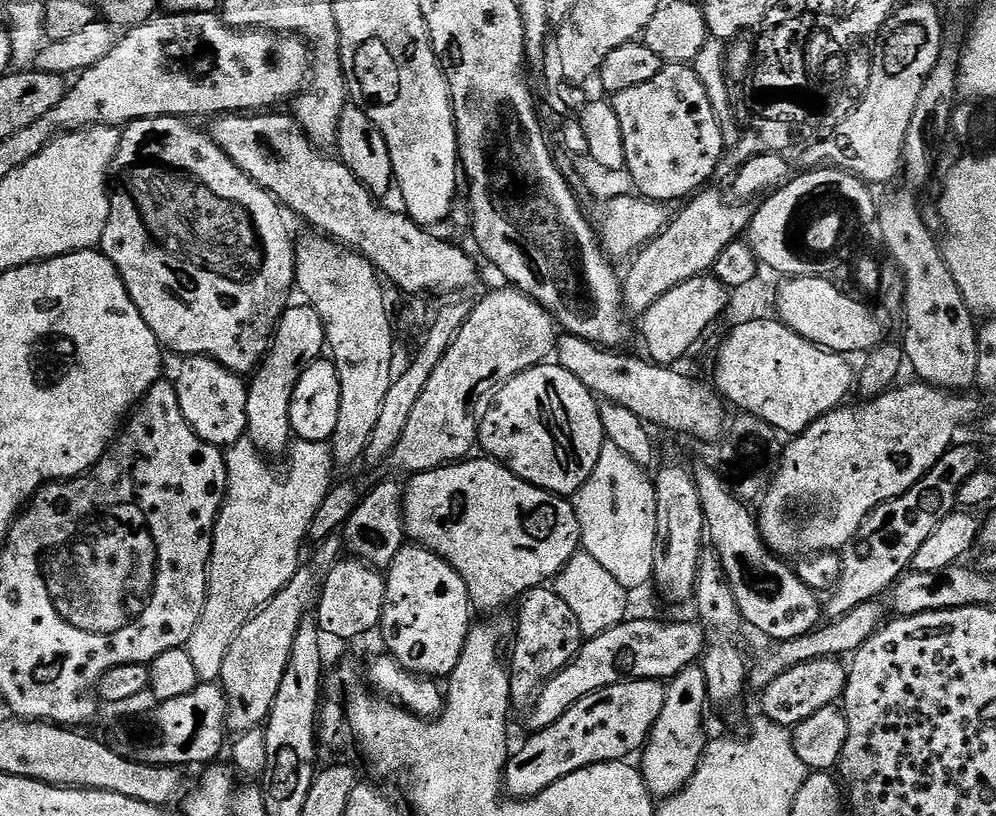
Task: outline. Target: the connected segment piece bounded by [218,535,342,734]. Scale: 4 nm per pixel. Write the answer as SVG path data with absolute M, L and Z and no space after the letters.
M339 535L331 536L315 549L312 561L305 563L286 582L282 590L262 611L242 630L238 630L238 638L234 638L234 646L230 646L230 654L226 654L226 662L222 665L222 674L218 681L224 689L224 697L228 703L228 732L243 734L261 727L267 721L270 710L274 706L274 698L278 698L278 686L282 686L282 674L286 674L286 666L290 662L290 650L294 650L294 638L302 622L315 609L320 598L320 586L327 572L336 565L342 556L342 540Z

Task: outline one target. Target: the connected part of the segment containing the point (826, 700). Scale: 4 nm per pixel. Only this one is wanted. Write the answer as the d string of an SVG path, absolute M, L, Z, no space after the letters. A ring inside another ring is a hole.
M836 658L811 660L786 670L786 674L778 674L778 678L774 678L774 682L762 690L763 715L791 730L798 722L806 722L810 714L818 714L818 710L833 707L843 697L848 681L848 668L840 664L843 663Z

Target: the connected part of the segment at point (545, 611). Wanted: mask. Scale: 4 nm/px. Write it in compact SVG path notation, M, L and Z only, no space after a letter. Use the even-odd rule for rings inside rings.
M541 586L530 590L519 601L520 617L516 620L516 645L512 648L512 664L510 660L510 675L512 677L512 703L520 710L527 709L535 700L536 695L544 684L554 674L558 674L578 654L580 645L584 643L585 637L578 626L578 617L558 598L555 587Z

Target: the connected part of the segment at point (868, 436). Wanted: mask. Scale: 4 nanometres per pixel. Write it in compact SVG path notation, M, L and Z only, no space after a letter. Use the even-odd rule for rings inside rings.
M923 382L915 383L916 384L901 383L895 390L883 392L876 400L857 403L857 408L848 408L849 406L835 408L832 412L827 412L825 416L815 420L805 432L787 441L786 447L783 449L778 461L778 467L775 469L772 477L772 483L768 485L768 491L764 493L758 504L758 507L760 507L760 512L758 508L760 538L771 552L776 553L776 555L781 558L789 558L788 556L794 555L795 552L802 551L803 548L809 548L812 554L839 553L851 542L854 538L854 534L858 534L862 522L866 522L868 515L877 508L878 505L884 504L887 500L898 498L902 494L906 494L906 490L913 488L913 486L946 455L948 449L953 447L954 441L957 439L957 437L955 438L956 431L958 431L963 424L968 424L975 418L976 411L980 408L979 402L976 401L974 397L968 396L972 394L949 394L945 389L934 388L931 384L925 384Z

